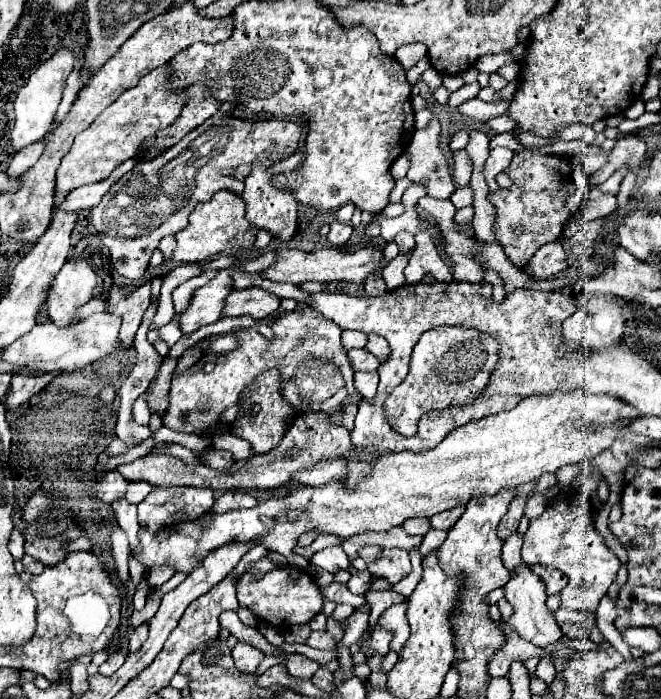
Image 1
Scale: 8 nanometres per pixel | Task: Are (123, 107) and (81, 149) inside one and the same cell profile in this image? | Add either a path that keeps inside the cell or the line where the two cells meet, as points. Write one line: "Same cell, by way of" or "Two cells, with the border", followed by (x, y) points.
Same cell, by way of (105, 129)

